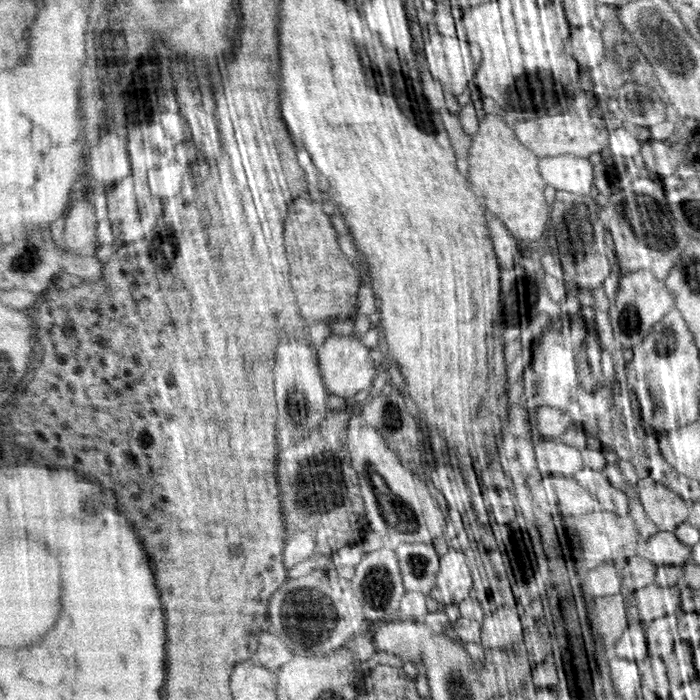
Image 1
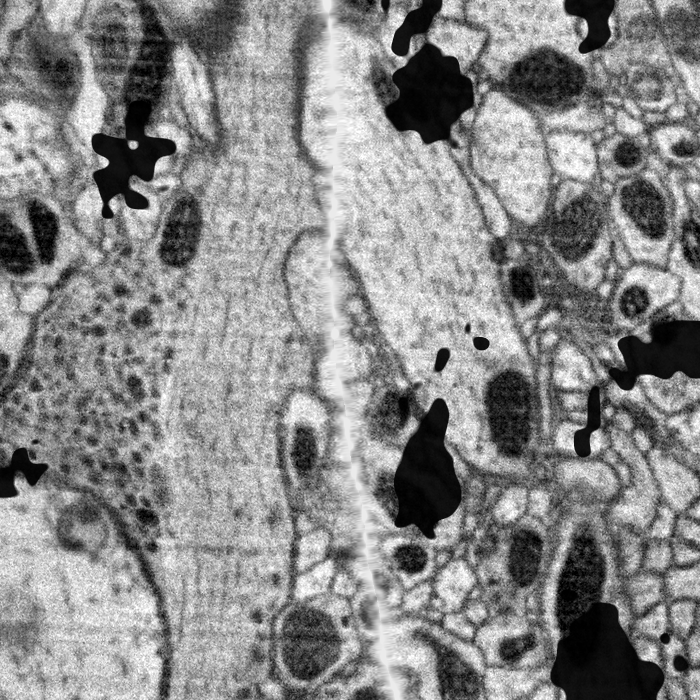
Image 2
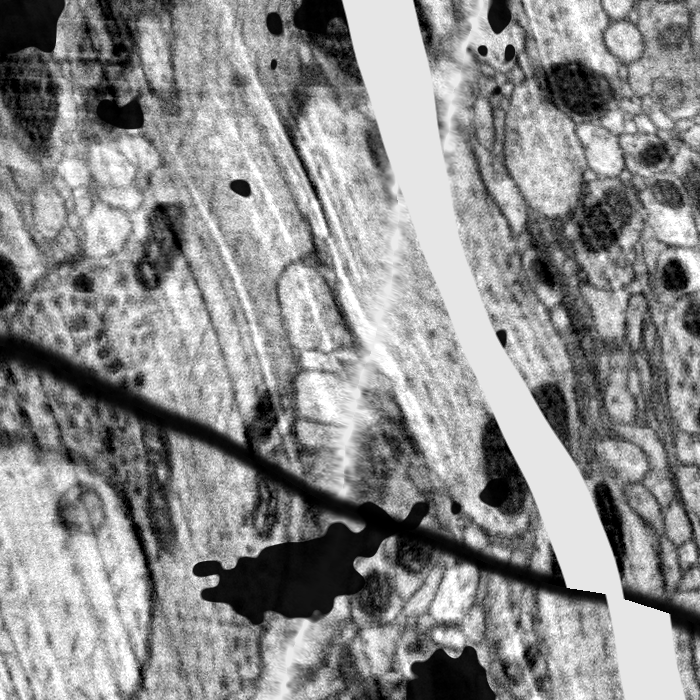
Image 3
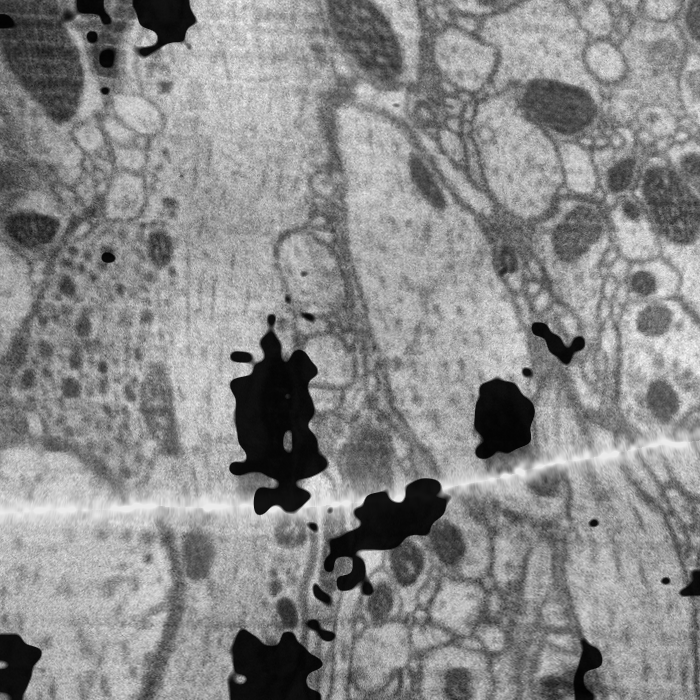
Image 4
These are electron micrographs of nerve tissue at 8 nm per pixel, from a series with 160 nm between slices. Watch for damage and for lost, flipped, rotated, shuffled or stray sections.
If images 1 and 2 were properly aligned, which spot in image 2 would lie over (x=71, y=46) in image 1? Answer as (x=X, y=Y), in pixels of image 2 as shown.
(x=64, y=52)

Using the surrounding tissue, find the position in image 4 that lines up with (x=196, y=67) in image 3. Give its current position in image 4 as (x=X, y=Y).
(x=208, y=30)

